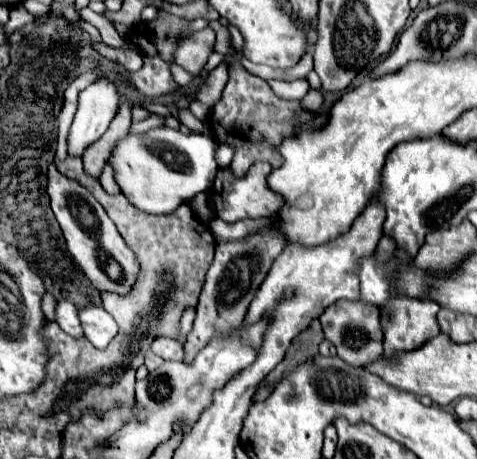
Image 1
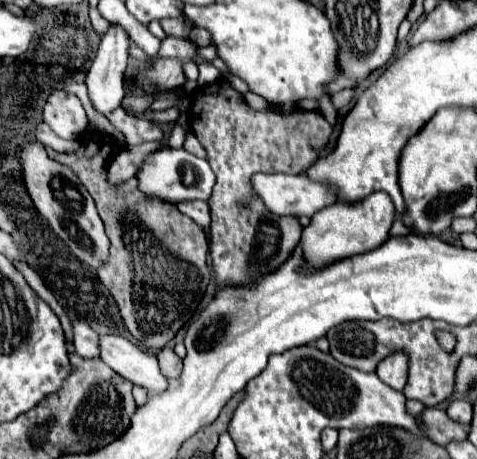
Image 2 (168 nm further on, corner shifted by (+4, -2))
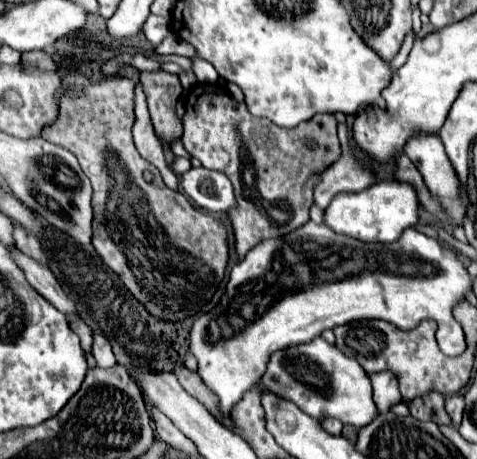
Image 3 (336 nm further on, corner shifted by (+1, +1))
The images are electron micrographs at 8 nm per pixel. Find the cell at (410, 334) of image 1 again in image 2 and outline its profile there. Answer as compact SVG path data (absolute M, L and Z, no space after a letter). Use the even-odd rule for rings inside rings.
M396 350L394 354L388 354L376 368L376 374L380 380L396 390L402 390L408 378L408 354L402 350Z

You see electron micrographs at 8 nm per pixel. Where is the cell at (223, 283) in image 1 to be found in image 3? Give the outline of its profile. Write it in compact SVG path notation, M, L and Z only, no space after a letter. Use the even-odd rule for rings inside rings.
M217 83L195 85L185 109L183 145L187 153L199 159L203 167L225 173L235 187L239 207L229 213L229 219L235 229L239 257L259 241L281 237L309 221L319 171L325 171L341 155L335 115L315 115L299 127L283 129L269 119L253 117L245 103L235 101Z

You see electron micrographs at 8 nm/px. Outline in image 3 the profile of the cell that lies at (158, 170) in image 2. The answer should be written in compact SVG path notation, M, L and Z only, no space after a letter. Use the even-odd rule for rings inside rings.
M193 167L183 175L181 183L183 183L185 195L201 209L227 215L231 209L237 207L231 181L219 171Z

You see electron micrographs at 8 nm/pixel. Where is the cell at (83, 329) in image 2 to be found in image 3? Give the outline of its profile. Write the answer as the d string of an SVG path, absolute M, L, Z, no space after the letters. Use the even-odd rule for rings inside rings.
M95 335L95 343L93 343L93 357L97 361L99 367L103 369L109 369L113 367L117 361L115 361L115 355L111 351L111 345L107 343L107 339L103 339L101 335Z

